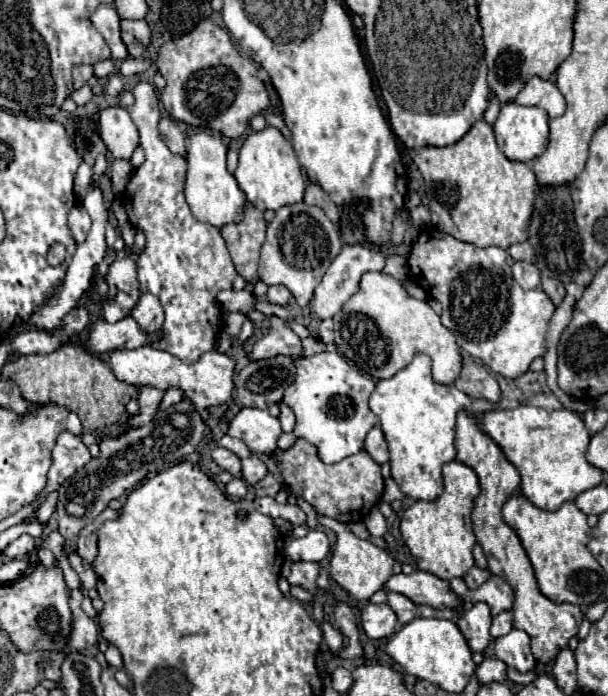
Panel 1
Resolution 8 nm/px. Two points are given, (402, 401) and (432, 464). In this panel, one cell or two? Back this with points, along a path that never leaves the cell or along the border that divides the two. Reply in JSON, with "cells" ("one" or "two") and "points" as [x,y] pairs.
{"cells":"one","points":[[429,455]]}

